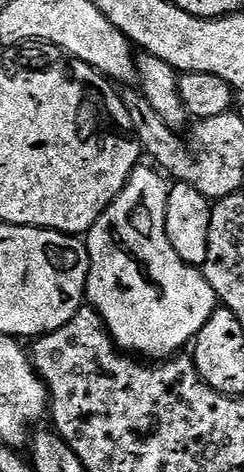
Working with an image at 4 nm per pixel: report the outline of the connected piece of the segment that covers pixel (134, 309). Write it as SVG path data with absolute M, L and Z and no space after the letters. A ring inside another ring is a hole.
M156 168L153 169L134 169L123 191L119 191L107 211L103 211L103 215L99 215L97 222L89 228L89 274L85 295L91 308L105 320L105 328L117 342L118 349L145 359L168 359L180 354L184 350L181 348L185 344L186 348L196 338L203 323L207 323L207 319L211 319L213 312L218 309L219 302L211 283L207 283L200 276L149 277L149 241L153 245L162 244L170 191L170 186L165 185L166 178Z

